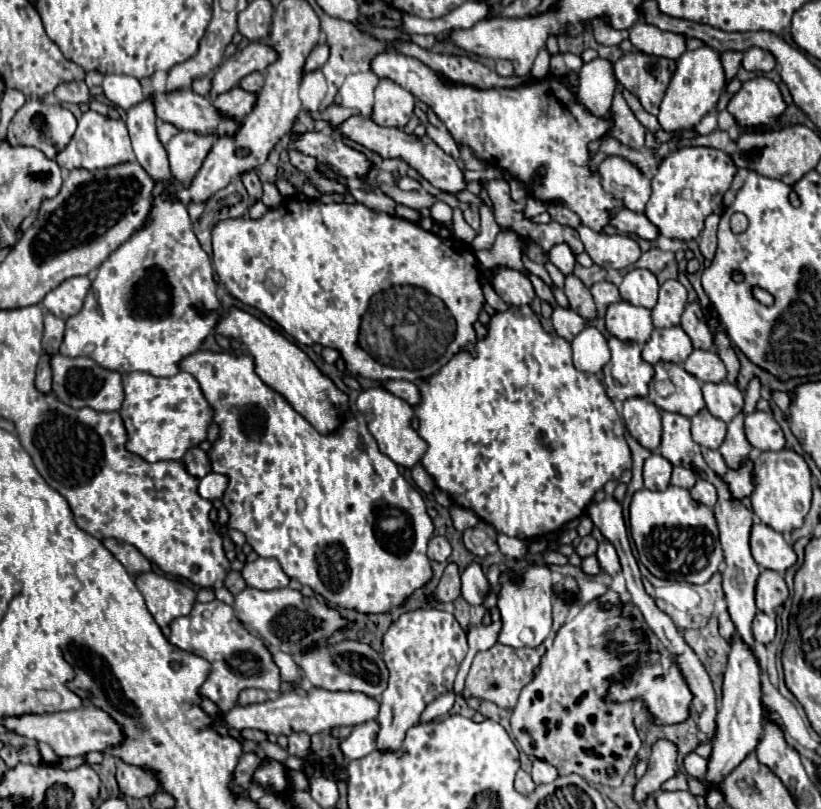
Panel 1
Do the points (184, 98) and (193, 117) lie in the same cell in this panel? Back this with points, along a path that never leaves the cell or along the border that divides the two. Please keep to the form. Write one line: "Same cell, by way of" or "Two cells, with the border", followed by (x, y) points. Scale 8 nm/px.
Same cell, by way of (188, 108)

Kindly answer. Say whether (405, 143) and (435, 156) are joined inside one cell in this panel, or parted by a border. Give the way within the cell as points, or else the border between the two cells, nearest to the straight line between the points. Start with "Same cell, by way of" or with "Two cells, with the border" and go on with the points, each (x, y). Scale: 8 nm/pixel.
Same cell, by way of (426, 160)

